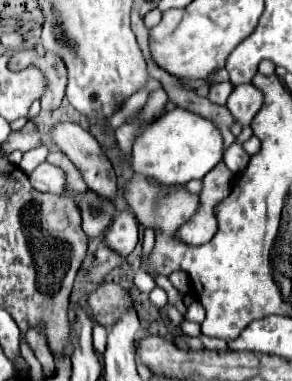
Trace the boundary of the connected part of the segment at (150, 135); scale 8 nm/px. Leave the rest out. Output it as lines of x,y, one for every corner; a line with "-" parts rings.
174,108
166,112
162,118
148,124
142,134
132,144
130,168
134,176
152,178
164,186
186,184
190,180
204,178
218,162
222,160
222,134
220,130
206,118

